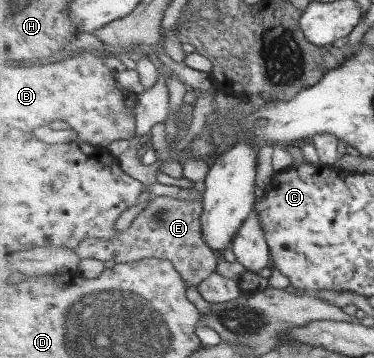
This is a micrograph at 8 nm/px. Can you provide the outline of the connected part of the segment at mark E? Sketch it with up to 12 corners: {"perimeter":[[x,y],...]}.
{"perimeter":[[151,197],[115,238],[83,258],[170,260],[186,285],[217,268],[202,235],[204,201]]}

